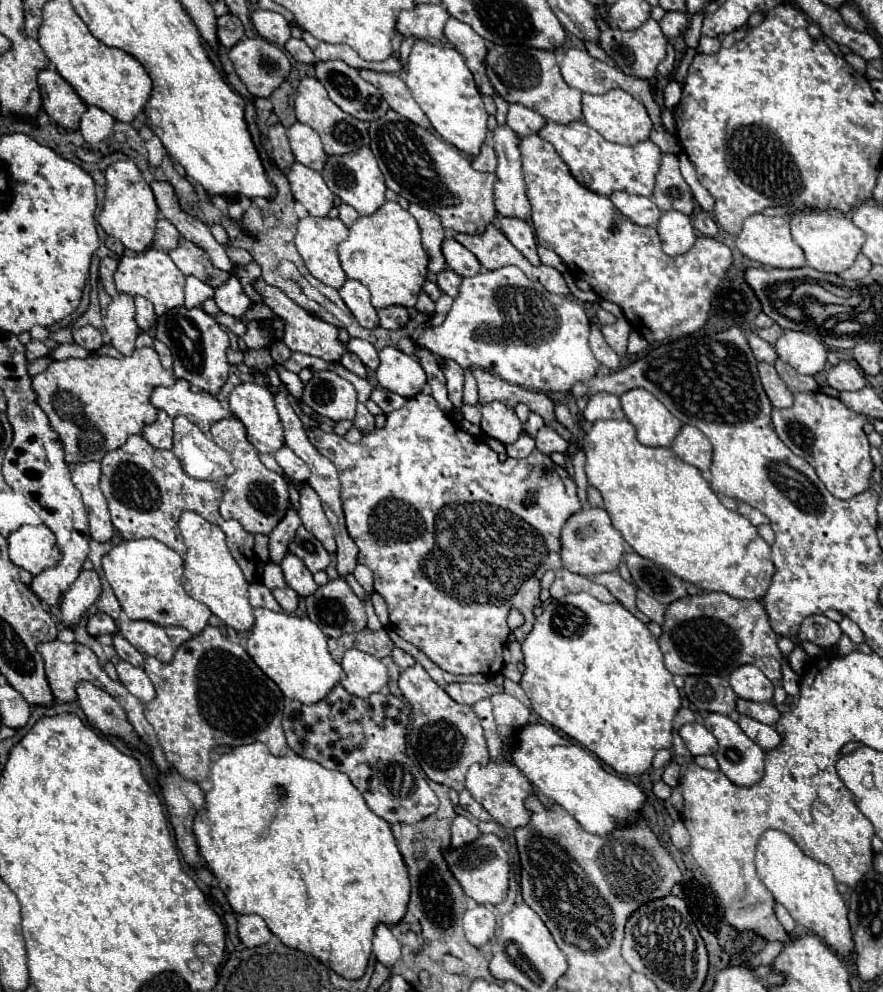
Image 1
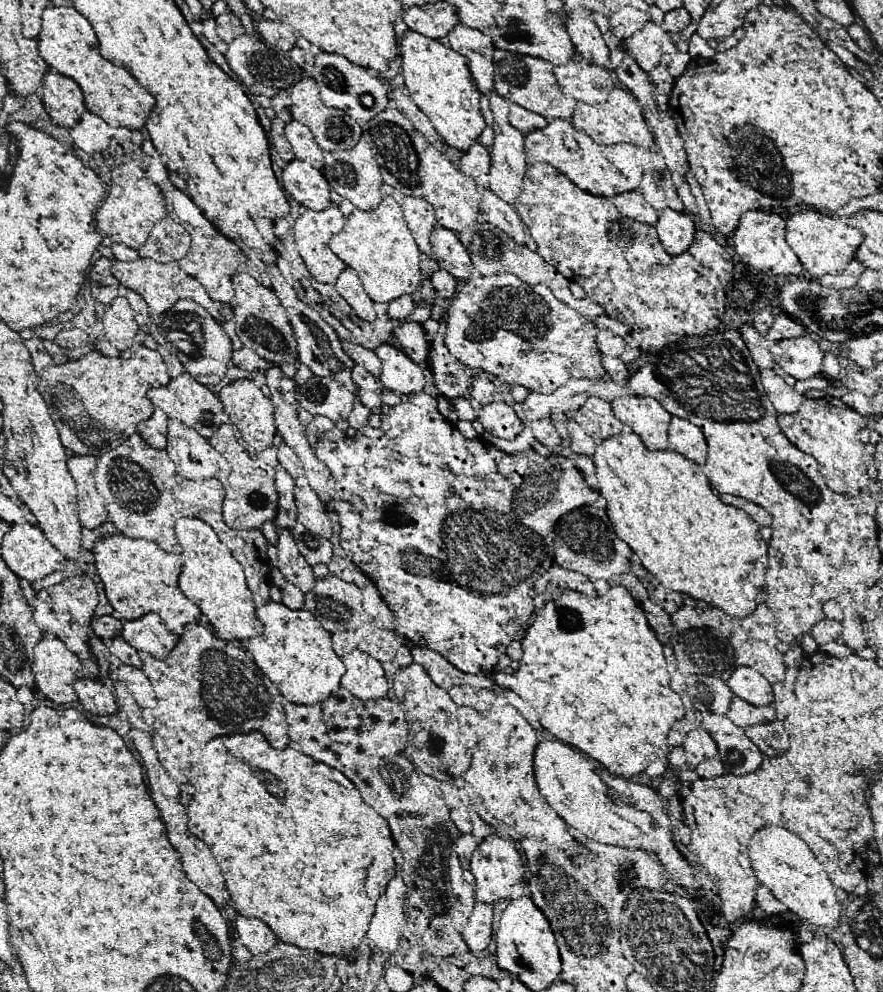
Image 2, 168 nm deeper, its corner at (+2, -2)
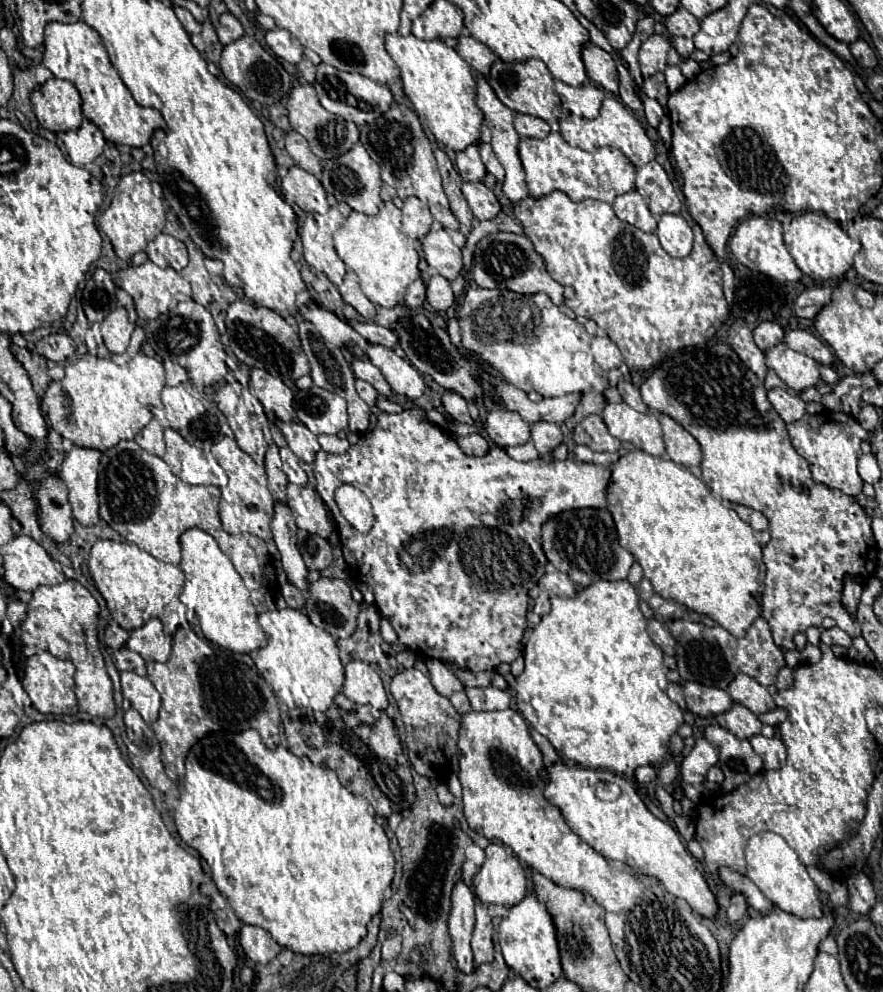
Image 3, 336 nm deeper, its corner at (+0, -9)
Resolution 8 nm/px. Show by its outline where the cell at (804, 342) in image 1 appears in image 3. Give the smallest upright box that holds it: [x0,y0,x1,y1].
[767,343,819,391]

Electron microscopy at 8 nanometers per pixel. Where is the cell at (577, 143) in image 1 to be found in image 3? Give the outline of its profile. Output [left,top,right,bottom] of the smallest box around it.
[519,131,635,203]

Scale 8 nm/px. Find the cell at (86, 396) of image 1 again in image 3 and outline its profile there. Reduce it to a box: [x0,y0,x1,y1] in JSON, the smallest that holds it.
[43,353,165,451]

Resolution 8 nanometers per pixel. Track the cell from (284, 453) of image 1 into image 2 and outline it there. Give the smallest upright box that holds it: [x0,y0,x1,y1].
[277,446,303,478]

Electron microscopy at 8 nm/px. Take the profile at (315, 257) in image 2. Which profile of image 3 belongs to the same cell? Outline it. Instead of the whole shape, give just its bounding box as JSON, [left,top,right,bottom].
[301,207,345,285]

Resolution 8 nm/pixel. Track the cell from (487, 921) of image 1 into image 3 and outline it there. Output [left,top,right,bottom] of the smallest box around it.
[473,901,493,963]

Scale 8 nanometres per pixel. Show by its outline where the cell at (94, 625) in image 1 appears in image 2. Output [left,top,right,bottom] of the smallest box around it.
[93,616,123,640]

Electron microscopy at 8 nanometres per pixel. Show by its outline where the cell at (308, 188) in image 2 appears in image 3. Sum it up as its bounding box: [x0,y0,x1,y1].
[281,165,327,213]

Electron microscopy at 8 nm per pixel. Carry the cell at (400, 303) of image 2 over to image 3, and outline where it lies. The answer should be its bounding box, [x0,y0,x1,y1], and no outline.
[403,279,425,309]

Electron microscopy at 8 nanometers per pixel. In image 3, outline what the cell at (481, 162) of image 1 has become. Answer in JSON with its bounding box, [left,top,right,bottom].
[457,145,487,183]

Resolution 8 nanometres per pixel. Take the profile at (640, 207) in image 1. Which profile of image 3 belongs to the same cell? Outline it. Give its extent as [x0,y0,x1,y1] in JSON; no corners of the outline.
[613,191,657,231]

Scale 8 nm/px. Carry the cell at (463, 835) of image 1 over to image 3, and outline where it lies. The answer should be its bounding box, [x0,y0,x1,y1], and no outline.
[449,879,475,973]

